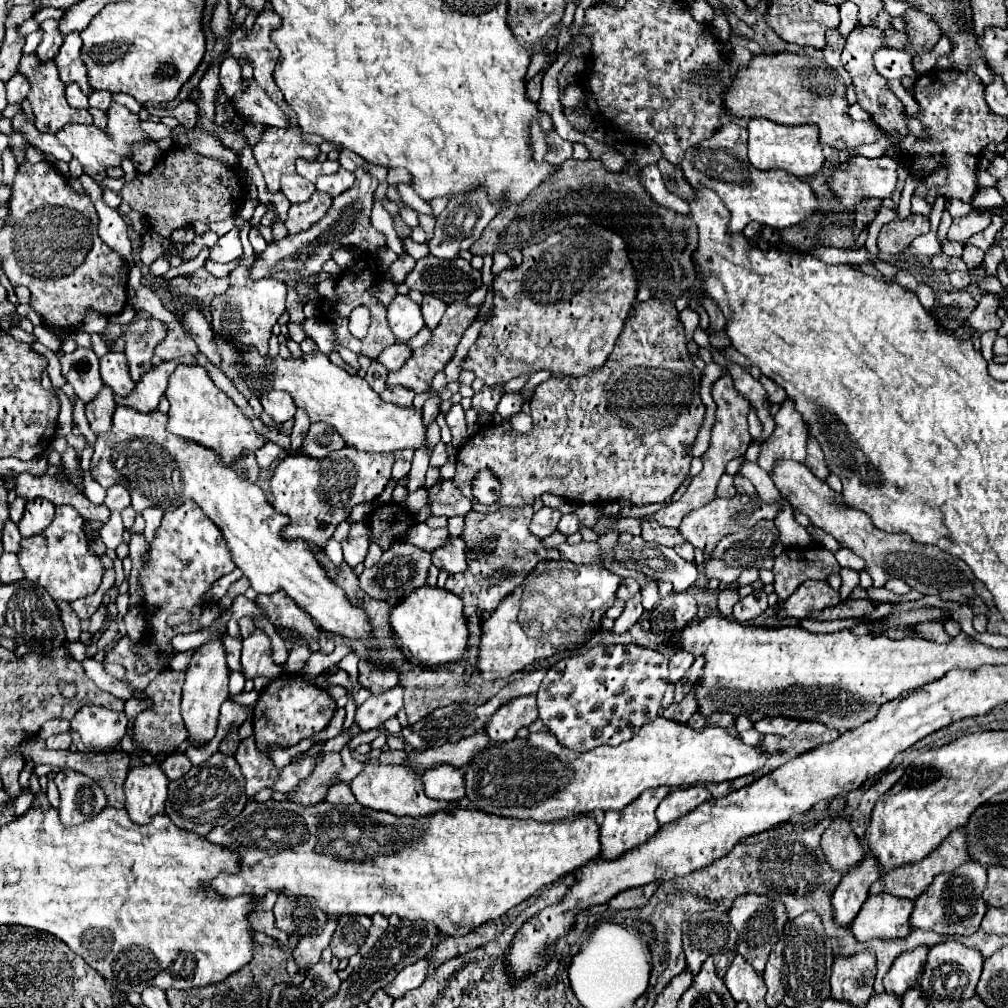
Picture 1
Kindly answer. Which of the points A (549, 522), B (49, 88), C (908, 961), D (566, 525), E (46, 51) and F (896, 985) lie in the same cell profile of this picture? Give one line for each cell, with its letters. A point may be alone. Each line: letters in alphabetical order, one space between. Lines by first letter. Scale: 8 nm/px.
A
B
C F
D
E

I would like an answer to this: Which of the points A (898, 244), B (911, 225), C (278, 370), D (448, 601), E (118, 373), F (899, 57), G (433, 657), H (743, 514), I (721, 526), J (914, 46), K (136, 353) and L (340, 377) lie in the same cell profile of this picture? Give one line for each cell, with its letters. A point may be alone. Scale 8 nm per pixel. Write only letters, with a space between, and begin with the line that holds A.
A B
C L
D G
E
F
H I
J
K

